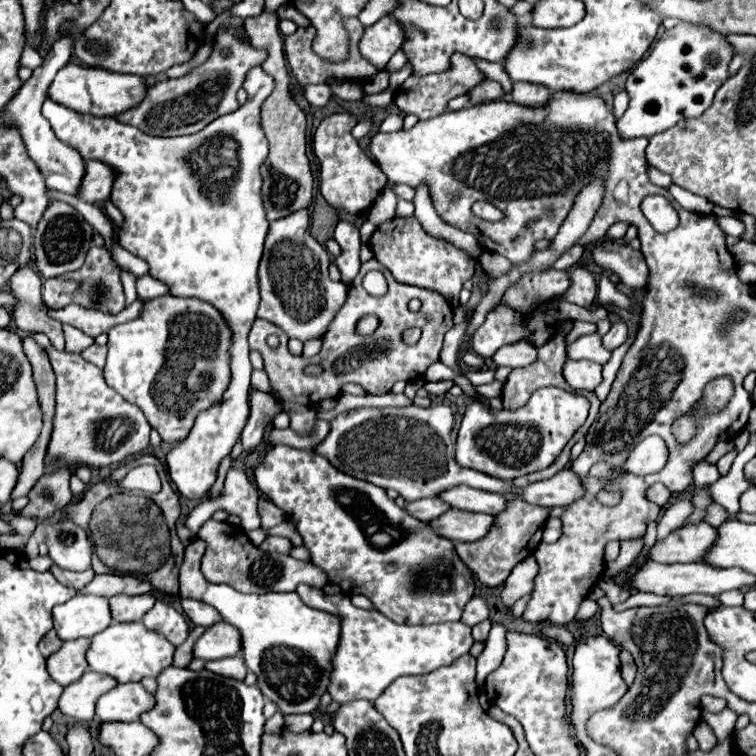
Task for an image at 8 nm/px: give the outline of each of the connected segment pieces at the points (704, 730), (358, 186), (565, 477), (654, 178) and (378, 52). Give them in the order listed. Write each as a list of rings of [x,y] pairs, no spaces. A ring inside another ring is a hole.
[[[700,721],[700,723],[696,725],[694,737],[696,737],[696,741],[698,741],[698,745],[700,745],[702,751],[710,751],[710,749],[716,745],[716,741],[718,741],[716,735],[714,735],[714,731],[712,731],[704,721]]]
[[[332,113],[324,117],[314,133],[314,155],[320,161],[320,193],[336,209],[348,215],[358,215],[370,209],[380,189],[388,181],[376,163],[362,153],[358,141],[350,135],[350,129],[358,123],[354,113]]]
[[[562,469],[554,477],[538,483],[530,483],[520,489],[520,497],[528,503],[556,507],[570,505],[584,497],[584,477],[578,477],[572,469]]]
[[[647,165],[647,168],[649,179],[653,184],[663,188],[668,188],[671,184],[673,184],[670,175],[658,171],[650,165]]]
[[[384,17],[380,19],[380,23],[374,23],[372,27],[364,29],[358,47],[364,59],[368,59],[368,63],[382,71],[390,57],[400,49],[402,39],[404,35],[400,31],[400,25],[392,17]]]

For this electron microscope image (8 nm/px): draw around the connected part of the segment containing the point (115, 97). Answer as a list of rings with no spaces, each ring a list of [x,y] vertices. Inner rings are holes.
[[[68,63],[56,73],[56,79],[52,81],[52,87],[48,87],[46,97],[78,113],[88,113],[94,117],[114,117],[140,103],[144,93],[146,93],[146,83],[138,75],[122,75],[122,73],[104,71],[100,67],[84,67]]]

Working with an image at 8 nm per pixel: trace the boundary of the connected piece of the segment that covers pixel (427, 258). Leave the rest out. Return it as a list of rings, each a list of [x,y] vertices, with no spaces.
[[[394,217],[392,223],[382,223],[370,237],[370,247],[374,257],[394,275],[398,283],[408,283],[436,291],[448,299],[452,307],[458,307],[458,295],[464,281],[472,279],[476,273],[478,259],[468,255],[464,249],[452,245],[446,239],[438,239],[424,231],[418,219],[412,217]]]

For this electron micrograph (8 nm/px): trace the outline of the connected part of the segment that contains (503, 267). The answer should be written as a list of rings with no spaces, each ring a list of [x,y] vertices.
[[[484,251],[480,255],[480,265],[482,265],[482,269],[490,271],[492,277],[498,277],[498,275],[506,273],[512,267],[512,263],[508,259],[504,259],[502,255],[496,255],[492,251]]]

